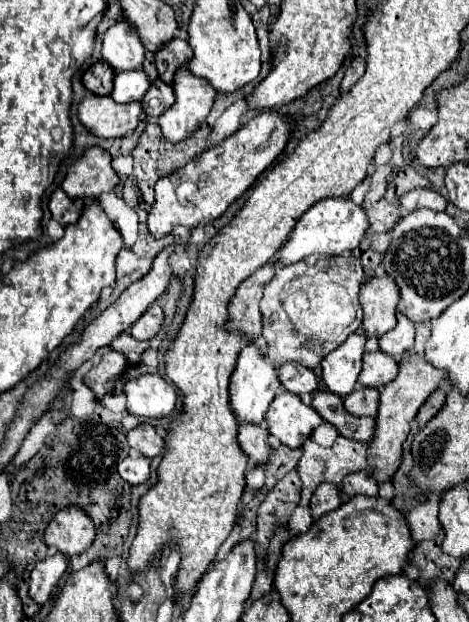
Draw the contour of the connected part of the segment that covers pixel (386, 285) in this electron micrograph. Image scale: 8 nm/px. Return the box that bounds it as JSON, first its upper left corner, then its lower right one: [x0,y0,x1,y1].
[359,277,399,337]

